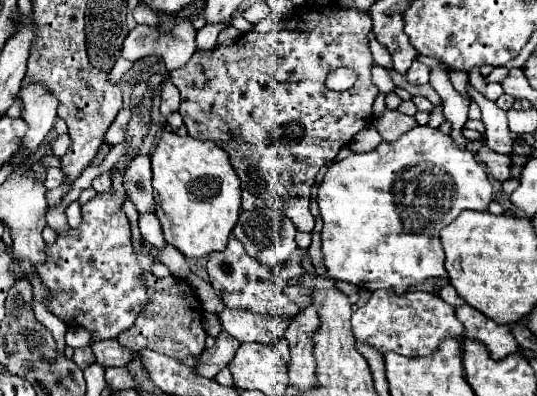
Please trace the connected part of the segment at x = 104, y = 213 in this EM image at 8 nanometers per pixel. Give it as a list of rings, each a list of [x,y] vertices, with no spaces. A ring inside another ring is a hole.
[[[143,73],[143,79],[135,85],[131,95],[133,119],[127,129],[127,141],[131,147],[125,151],[125,157],[119,159],[119,175],[113,177],[113,193],[97,195],[87,205],[81,207],[83,221],[79,227],[69,229],[59,237],[51,247],[47,247],[47,263],[39,265],[39,277],[53,293],[53,299],[47,303],[47,309],[57,315],[65,325],[81,325],[93,331],[93,339],[111,339],[121,331],[129,329],[135,323],[135,317],[141,313],[147,301],[147,291],[141,279],[143,271],[149,271],[151,259],[145,251],[135,253],[131,245],[131,225],[121,209],[125,195],[123,171],[127,163],[135,157],[137,147],[149,131],[149,111],[151,97],[147,79],[151,73]],[[139,111],[145,113],[145,125],[139,123]]]

